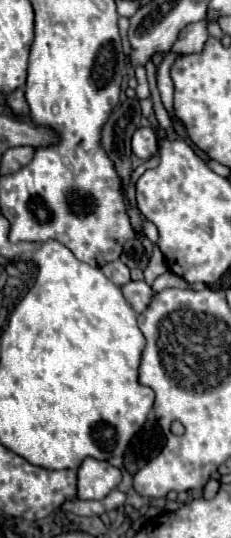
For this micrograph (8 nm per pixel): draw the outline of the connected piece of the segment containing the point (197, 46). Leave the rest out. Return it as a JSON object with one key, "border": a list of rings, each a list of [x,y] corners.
{"border":[[[192,22],[188,24],[178,40],[174,42],[170,52],[178,52],[178,54],[198,54],[204,52],[204,44],[208,40],[208,30],[206,30],[206,22]]]}

